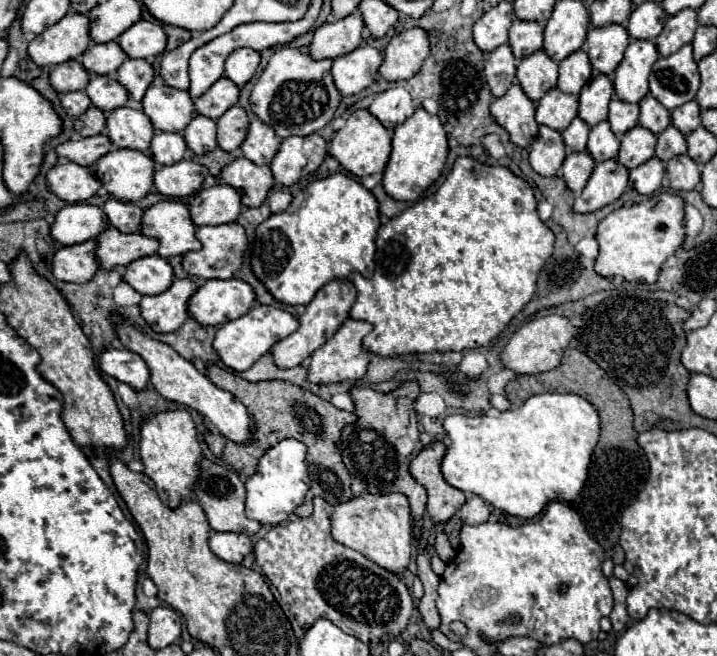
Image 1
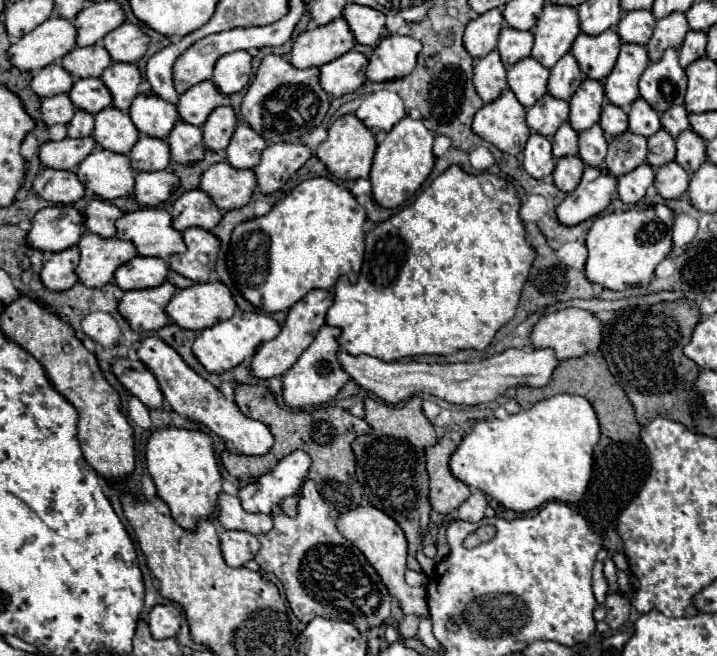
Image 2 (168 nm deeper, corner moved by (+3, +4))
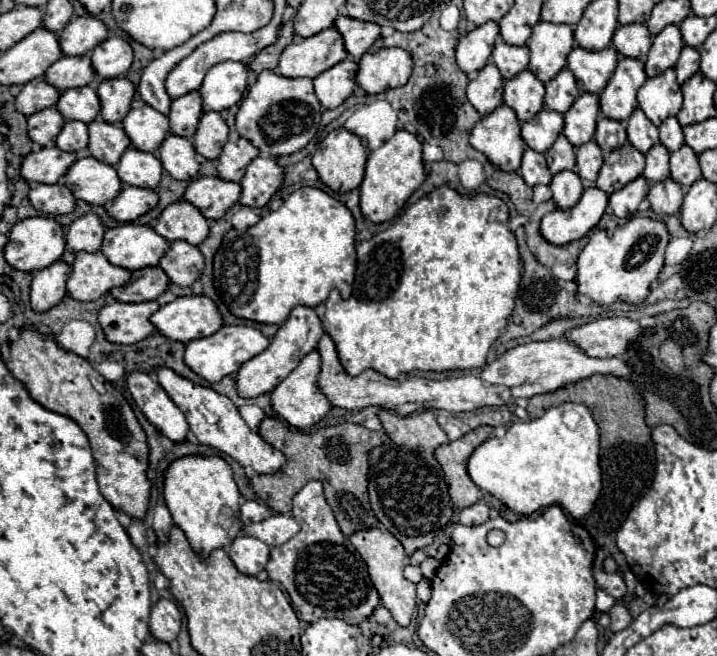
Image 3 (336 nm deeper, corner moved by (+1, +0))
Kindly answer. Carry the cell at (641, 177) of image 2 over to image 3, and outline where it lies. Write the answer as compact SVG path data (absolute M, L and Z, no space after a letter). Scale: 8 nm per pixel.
M638 176L634 182L626 184L622 190L616 190L610 196L610 206L612 206L614 214L618 218L630 218L638 210L638 204L646 198L648 190L650 190L650 186L644 176Z

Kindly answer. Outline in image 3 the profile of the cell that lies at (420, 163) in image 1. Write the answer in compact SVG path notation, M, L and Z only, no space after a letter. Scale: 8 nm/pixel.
M398 130L390 140L386 140L378 150L370 152L366 162L366 174L360 184L360 208L364 218L372 222L392 220L398 210L404 208L406 200L420 184L426 180L424 160L422 160L422 142L416 134Z

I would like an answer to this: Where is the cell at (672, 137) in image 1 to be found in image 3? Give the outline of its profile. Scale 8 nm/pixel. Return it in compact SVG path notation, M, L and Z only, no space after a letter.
M656 144L646 152L646 168L644 168L644 178L650 182L660 182L670 176L670 166L668 166L670 152L662 146Z

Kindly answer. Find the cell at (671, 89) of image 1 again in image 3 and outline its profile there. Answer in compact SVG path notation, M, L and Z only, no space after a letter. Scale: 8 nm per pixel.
M674 68L648 78L642 84L638 90L638 106L656 126L660 126L668 116L678 114L682 108L682 92L680 84L676 82Z

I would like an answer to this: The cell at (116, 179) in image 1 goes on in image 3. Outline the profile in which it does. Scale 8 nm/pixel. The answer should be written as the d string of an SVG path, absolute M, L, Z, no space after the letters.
M92 156L76 160L68 168L64 184L74 192L76 198L100 206L112 202L122 190L122 182L118 182L116 168L106 162L98 162Z

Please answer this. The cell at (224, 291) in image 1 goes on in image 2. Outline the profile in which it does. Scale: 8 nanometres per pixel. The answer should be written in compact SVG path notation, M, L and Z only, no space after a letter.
M202 282L178 290L164 308L176 326L192 332L232 318L234 310L236 302L222 282Z

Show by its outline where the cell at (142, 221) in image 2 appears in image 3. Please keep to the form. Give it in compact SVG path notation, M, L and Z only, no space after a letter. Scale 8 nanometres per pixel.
M128 222L106 230L102 254L116 266L138 270L156 266L168 246L170 242L166 242L166 238L162 238L154 228Z

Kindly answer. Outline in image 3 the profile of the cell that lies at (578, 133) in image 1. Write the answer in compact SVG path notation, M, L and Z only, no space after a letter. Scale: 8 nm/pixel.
M564 134L558 136L558 140L554 142L554 146L546 152L546 162L552 174L558 174L562 170L572 170L576 166L576 158L574 158L574 146L566 140Z

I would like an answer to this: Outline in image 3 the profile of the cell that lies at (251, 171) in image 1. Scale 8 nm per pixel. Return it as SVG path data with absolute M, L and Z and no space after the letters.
M204 176L192 180L184 198L192 202L208 220L222 218L238 198L242 196L242 186L238 182L226 182L218 176Z

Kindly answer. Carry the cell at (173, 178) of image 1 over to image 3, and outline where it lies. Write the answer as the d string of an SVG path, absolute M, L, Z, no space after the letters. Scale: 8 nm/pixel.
M122 186L120 196L108 208L108 212L120 222L134 222L142 214L150 212L160 202L154 190L142 190L140 186Z

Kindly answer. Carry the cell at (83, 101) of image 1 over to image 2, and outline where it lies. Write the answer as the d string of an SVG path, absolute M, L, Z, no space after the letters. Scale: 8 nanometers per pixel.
M58 94L52 98L44 98L40 104L40 112L42 112L44 124L54 126L54 124L68 124L72 120L76 108L72 106L72 102L66 94Z

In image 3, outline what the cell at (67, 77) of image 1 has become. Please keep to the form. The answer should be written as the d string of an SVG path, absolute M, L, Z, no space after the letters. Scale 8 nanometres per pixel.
M36 78L24 86L24 90L16 96L16 108L24 116L30 116L42 108L54 106L60 98L60 90L56 86L50 86L44 78Z

